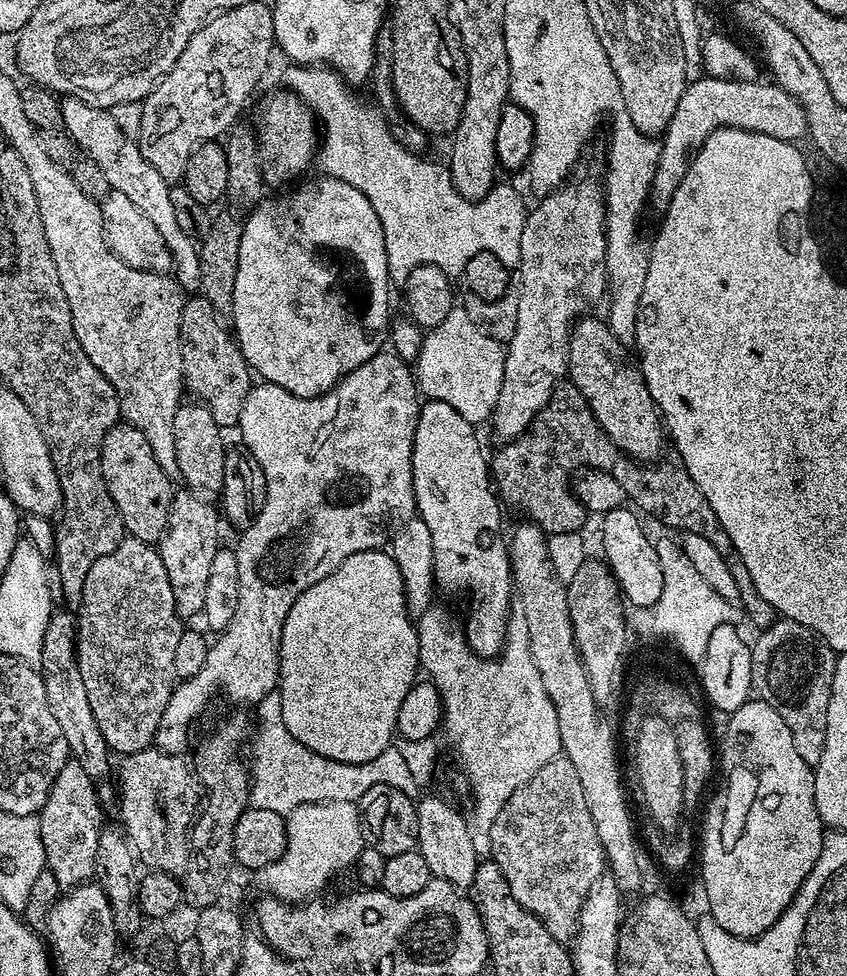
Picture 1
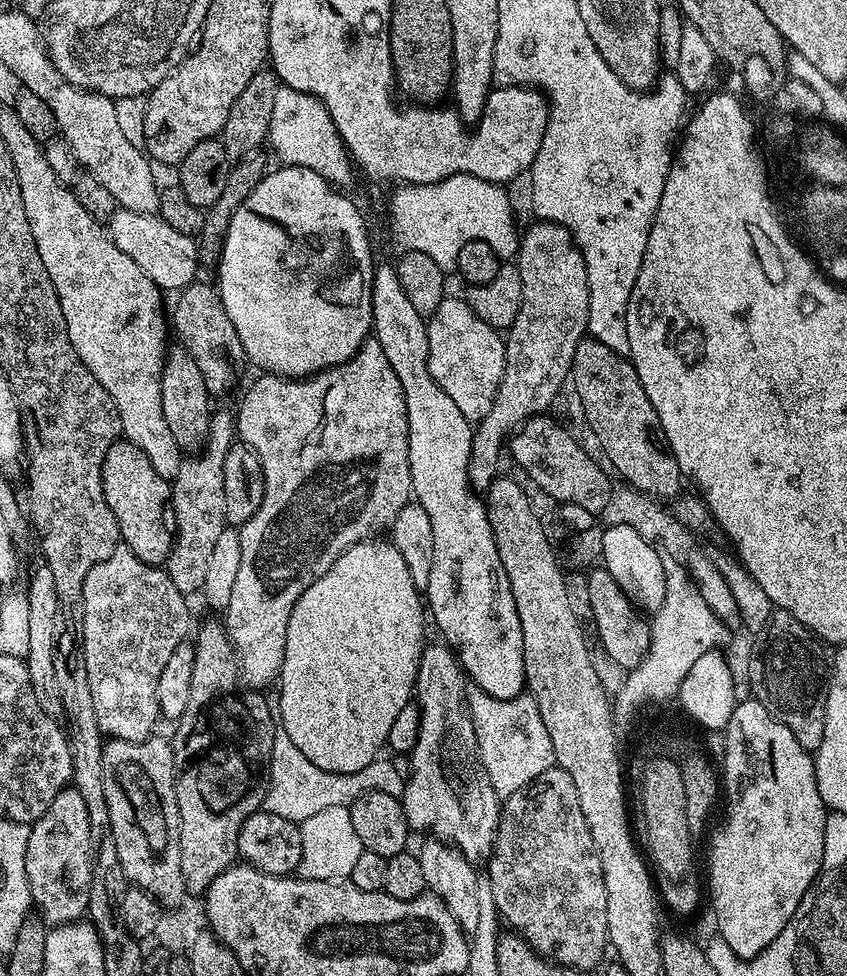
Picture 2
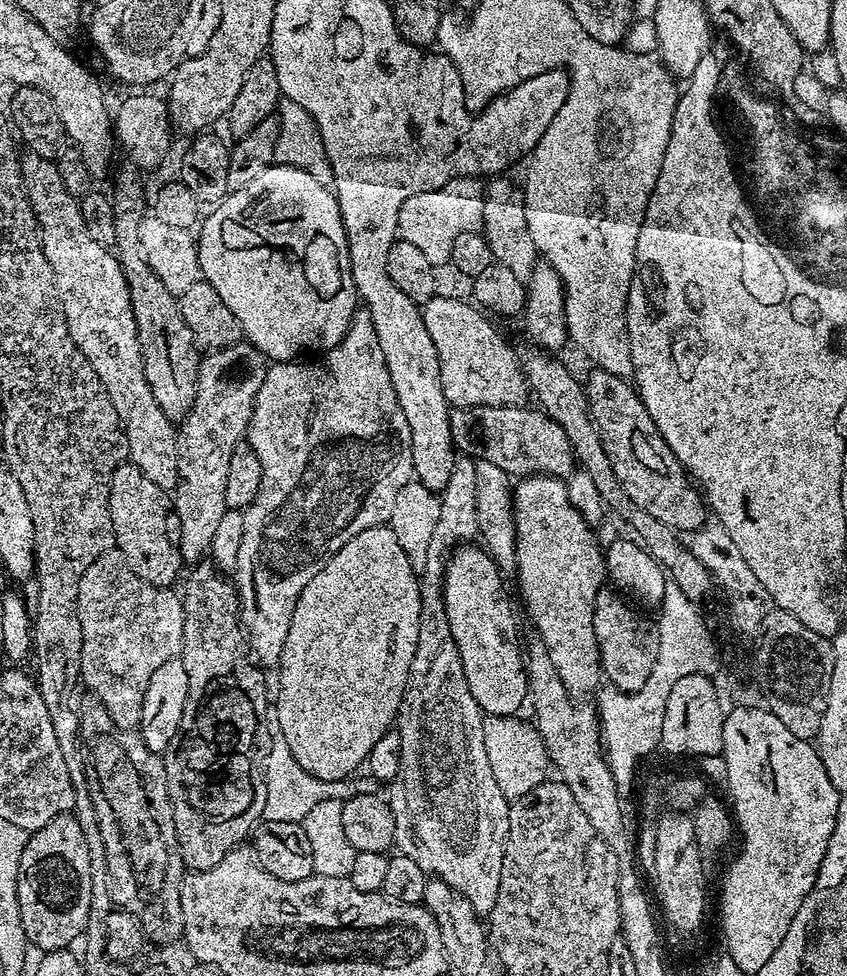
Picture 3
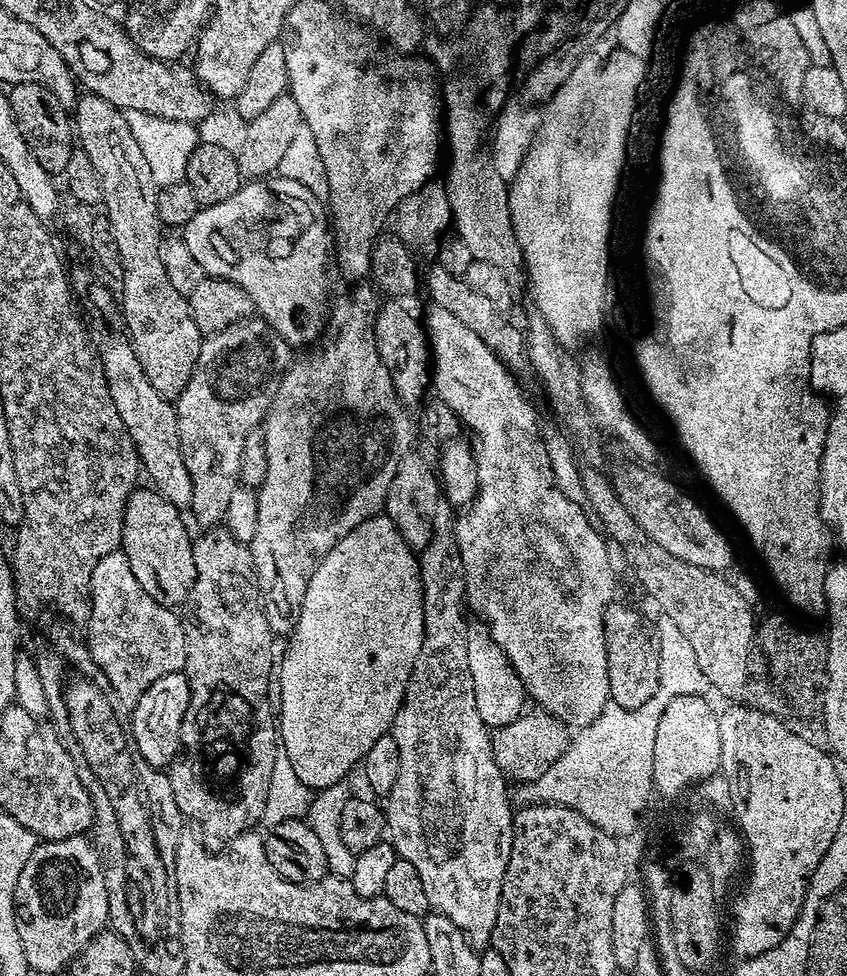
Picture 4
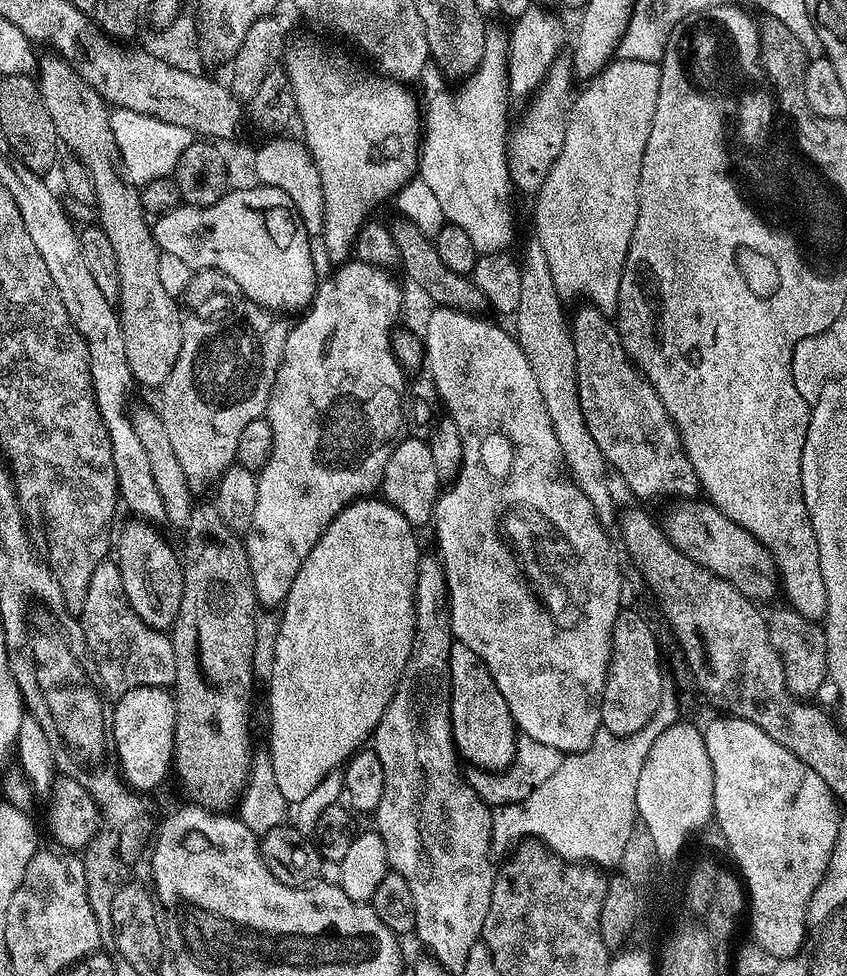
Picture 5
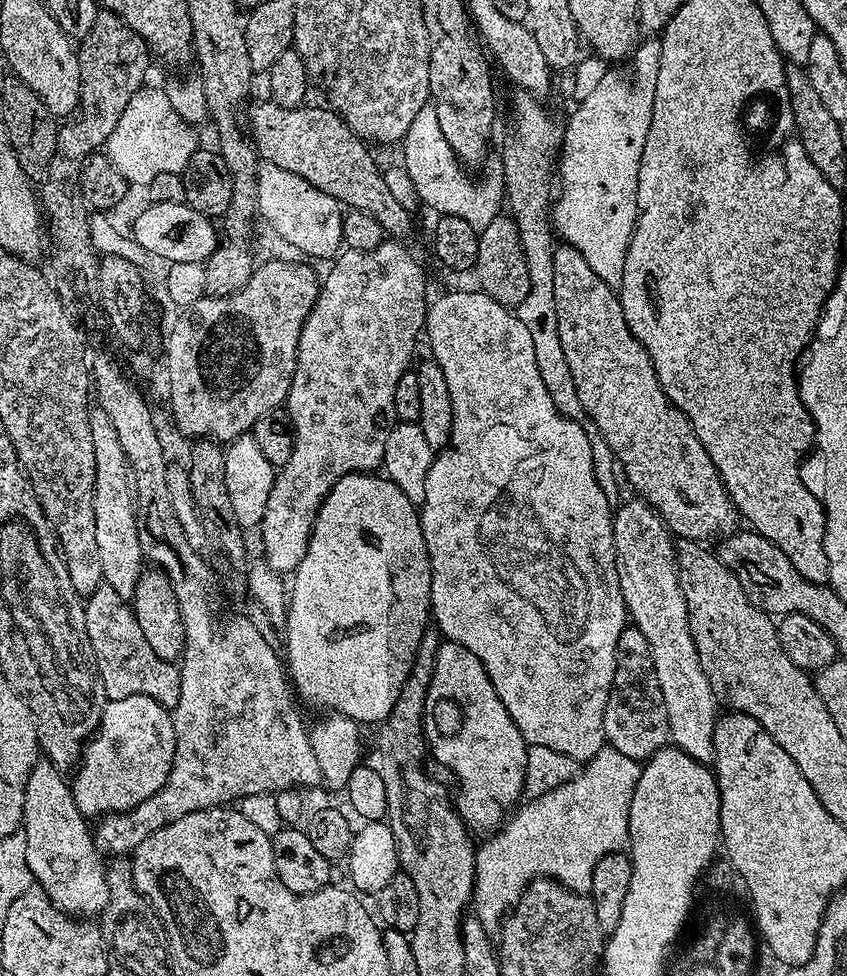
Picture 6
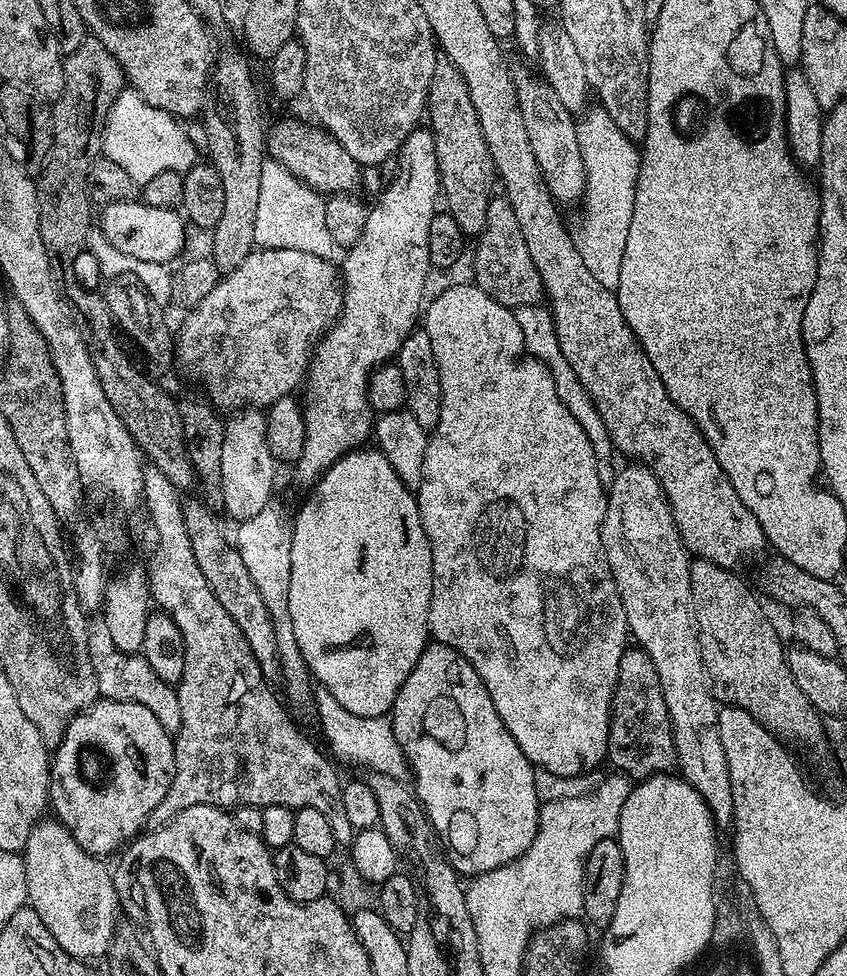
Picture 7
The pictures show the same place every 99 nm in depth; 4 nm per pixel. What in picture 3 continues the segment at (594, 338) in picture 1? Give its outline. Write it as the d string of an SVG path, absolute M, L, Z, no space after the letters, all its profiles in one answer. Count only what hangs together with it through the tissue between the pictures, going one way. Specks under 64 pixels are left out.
M601 368L589 371L583 385L606 458L610 458L610 466L614 466L614 474L618 474L626 495L650 518L658 518L658 522L677 534L689 534L704 527L710 516L706 501L679 458L666 446L635 387Z

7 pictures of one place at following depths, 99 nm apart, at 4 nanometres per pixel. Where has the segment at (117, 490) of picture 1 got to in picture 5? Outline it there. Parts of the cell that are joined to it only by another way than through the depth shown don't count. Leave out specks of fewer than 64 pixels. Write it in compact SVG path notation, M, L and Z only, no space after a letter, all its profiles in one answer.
M132 518L121 532L119 529L118 563L124 583L124 593L128 595L132 608L148 624L160 626L163 625L163 620L175 621L176 614L180 611L184 593L184 565L177 549L175 552L171 542L156 528L159 527L155 523L143 518Z

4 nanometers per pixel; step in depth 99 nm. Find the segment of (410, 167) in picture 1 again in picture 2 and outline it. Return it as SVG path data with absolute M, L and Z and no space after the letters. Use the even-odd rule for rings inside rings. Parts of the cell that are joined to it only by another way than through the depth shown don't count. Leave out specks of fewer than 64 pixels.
M281 86L278 94L274 94L274 110L270 114L267 143L270 148L272 144L281 165L293 164L314 170L314 174L326 178L333 186L344 186L340 184L350 183L352 172L354 176L348 147L334 126L334 118L330 118L330 110L326 110L326 106L316 96ZM459 172L442 182L406 184L393 192L388 204L388 228L397 246L404 252L430 254L445 274L456 272L458 250L466 242L486 242L504 262L519 253L521 233L516 232L512 200L501 185Z

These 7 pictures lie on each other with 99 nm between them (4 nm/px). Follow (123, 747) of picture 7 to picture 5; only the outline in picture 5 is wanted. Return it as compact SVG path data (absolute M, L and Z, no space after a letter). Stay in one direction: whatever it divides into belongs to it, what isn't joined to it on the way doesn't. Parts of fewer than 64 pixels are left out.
M142 686L130 690L126 695L115 701L116 713L110 716L110 735L114 745L114 756L118 761L122 779L129 789L145 790L144 788L156 788L164 779L174 764L176 750L176 698L167 687L155 688L154 686Z

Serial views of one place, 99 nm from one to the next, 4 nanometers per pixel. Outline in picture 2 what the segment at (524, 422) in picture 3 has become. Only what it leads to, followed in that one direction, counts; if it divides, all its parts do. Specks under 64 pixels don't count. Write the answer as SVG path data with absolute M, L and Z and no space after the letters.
M541 414L527 421L513 433L508 442L508 452L527 476L555 503L572 503L601 515L611 498L614 482L605 470L580 446L579 442L551 415Z

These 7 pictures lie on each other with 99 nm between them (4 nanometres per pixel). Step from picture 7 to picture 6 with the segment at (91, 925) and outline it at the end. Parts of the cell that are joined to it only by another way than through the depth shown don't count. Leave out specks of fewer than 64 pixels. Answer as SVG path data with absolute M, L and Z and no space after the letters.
M47 758L39 759L32 767L27 779L26 796L23 799L22 831L26 838L26 860L30 866L33 881L43 891L56 908L71 916L95 917L103 913L109 900L109 887L106 886L107 872L102 856L96 849L91 837L89 823L81 814L74 802L73 794L67 779L62 778L59 767Z

